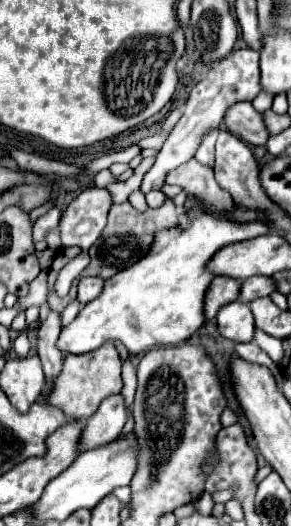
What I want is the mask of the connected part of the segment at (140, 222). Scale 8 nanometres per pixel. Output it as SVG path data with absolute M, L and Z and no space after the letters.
M170 199L164 201L164 205L158 207L158 209L148 207L144 213L136 211L128 201L124 201L120 205L112 205L112 209L108 213L108 225L104 227L104 233L98 237L98 241L88 251L92 261L82 271L82 277L100 275L102 279L110 279L118 271L122 271L122 269L134 265L136 261L140 261L150 251L156 231L170 229L170 227L176 227L176 225L178 225L178 215L176 215L176 207Z

